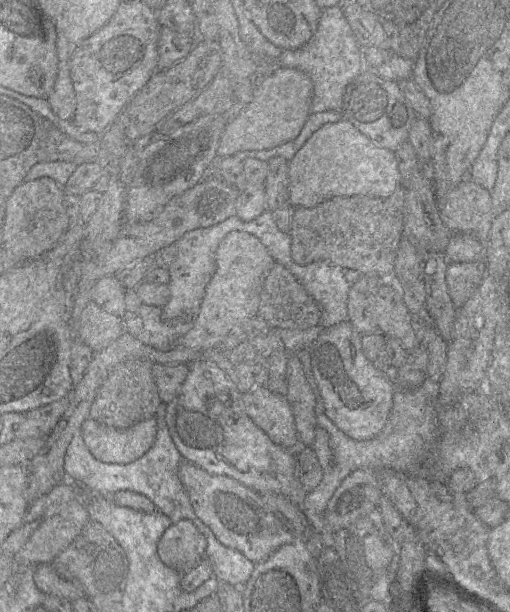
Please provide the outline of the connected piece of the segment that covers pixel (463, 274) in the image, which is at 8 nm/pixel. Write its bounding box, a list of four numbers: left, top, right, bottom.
[446,254,487,308]

